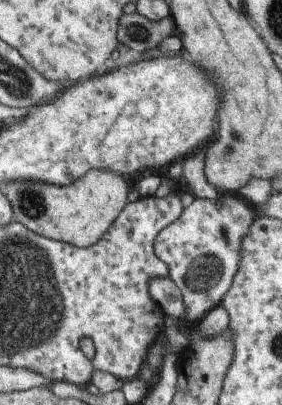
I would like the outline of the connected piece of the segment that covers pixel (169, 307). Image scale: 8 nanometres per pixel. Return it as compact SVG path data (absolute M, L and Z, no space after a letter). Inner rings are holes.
M153 277L148 280L149 296L156 302L163 314L168 317L177 318L186 309L182 304L179 289L169 280L169 277Z

